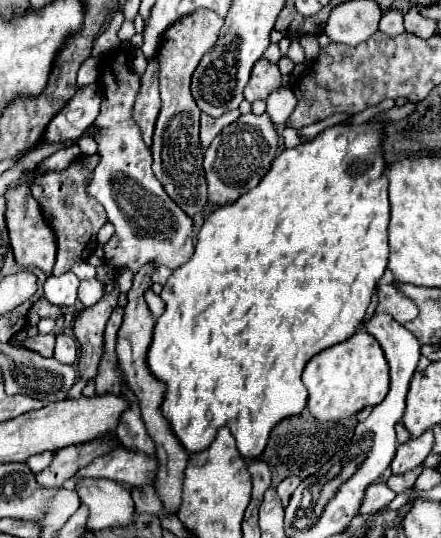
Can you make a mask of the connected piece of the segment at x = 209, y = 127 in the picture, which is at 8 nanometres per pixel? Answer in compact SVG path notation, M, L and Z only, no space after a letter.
M232 110L232 112L226 112L222 118L214 120L210 118L208 114L202 114L200 116L200 144L202 144L202 150L208 148L208 144L212 142L214 136L218 136L222 132L222 128L226 128L228 124L232 124L236 118L240 118L240 110Z

